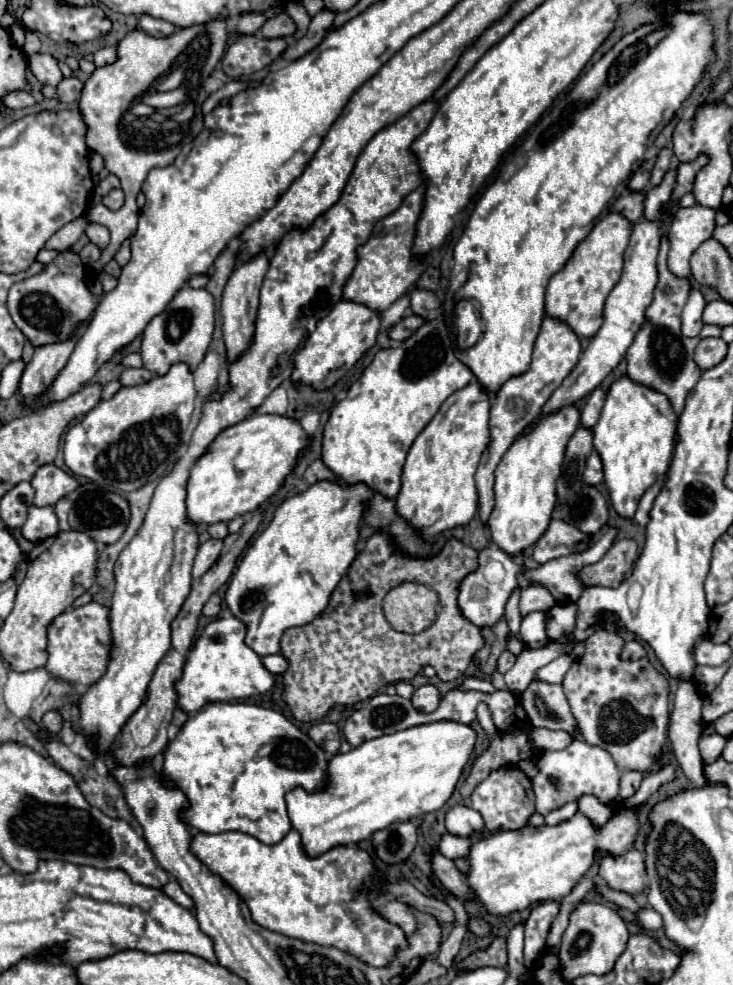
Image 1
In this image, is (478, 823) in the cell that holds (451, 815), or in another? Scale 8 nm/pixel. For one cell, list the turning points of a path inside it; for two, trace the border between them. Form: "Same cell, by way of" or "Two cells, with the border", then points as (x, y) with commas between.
Same cell, by way of (472, 816)

